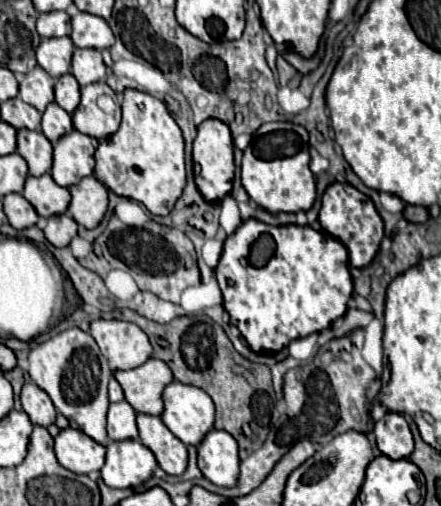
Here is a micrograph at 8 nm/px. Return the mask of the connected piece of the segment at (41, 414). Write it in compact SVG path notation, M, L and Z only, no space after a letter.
M26 383L22 387L20 401L22 401L22 407L24 407L26 415L30 417L30 421L34 425L48 427L50 423L54 423L56 409L54 409L50 397L36 383Z

